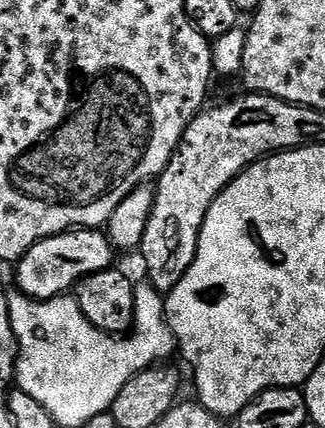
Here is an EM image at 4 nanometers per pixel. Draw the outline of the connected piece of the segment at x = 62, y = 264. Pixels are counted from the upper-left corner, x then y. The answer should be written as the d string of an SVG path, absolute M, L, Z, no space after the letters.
M69 229L66 233L56 233L37 241L20 261L16 262L17 285L35 301L46 301L52 297L68 294L82 277L88 273L98 273L114 264L115 250L108 236L101 229Z

